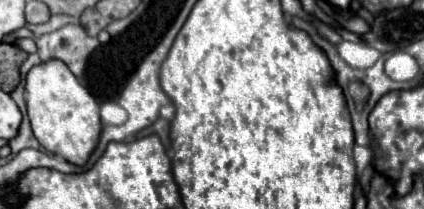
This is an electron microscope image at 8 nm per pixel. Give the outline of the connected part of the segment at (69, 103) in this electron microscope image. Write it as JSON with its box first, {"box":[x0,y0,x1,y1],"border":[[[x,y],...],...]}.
{"box":[25,60,99,166],"border":[[[47,60],[33,66],[25,76],[25,104],[35,138],[45,150],[59,154],[79,166],[87,162],[89,154],[99,142],[99,104],[89,90],[77,82],[67,64],[59,64],[59,60]]]}

